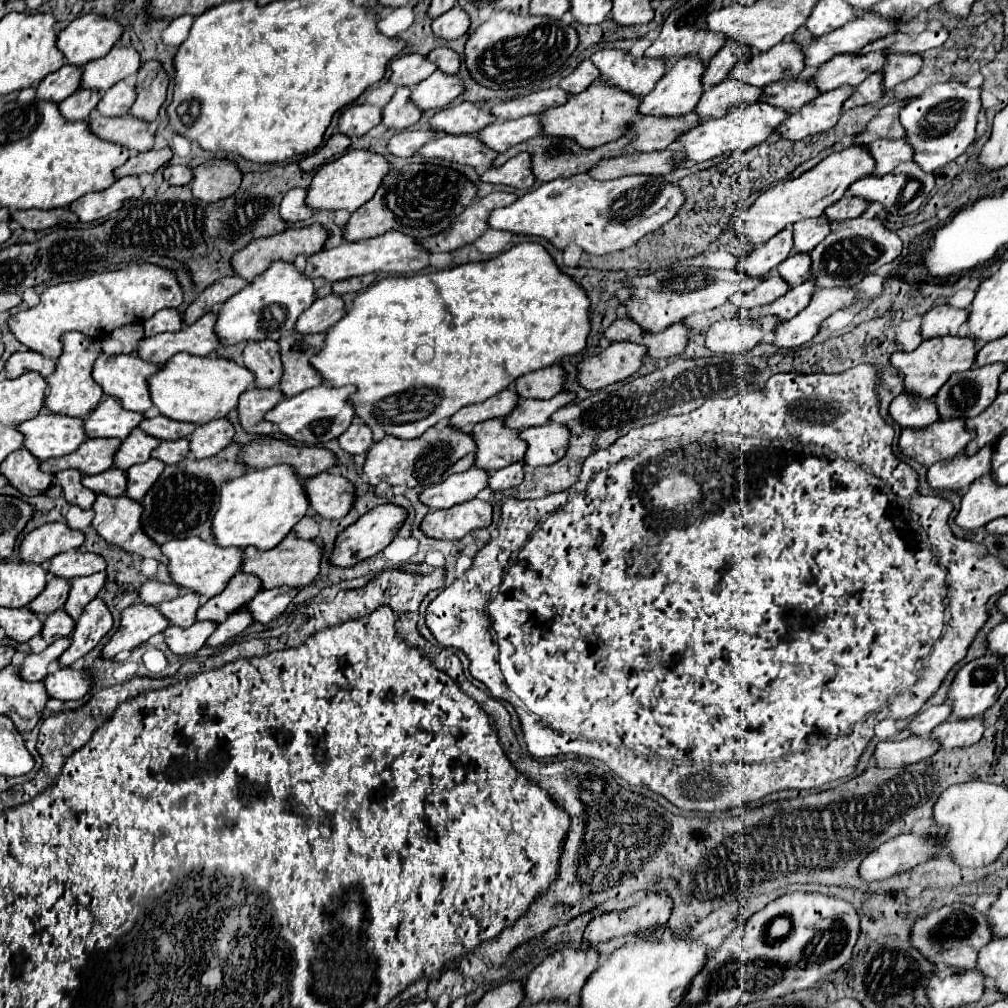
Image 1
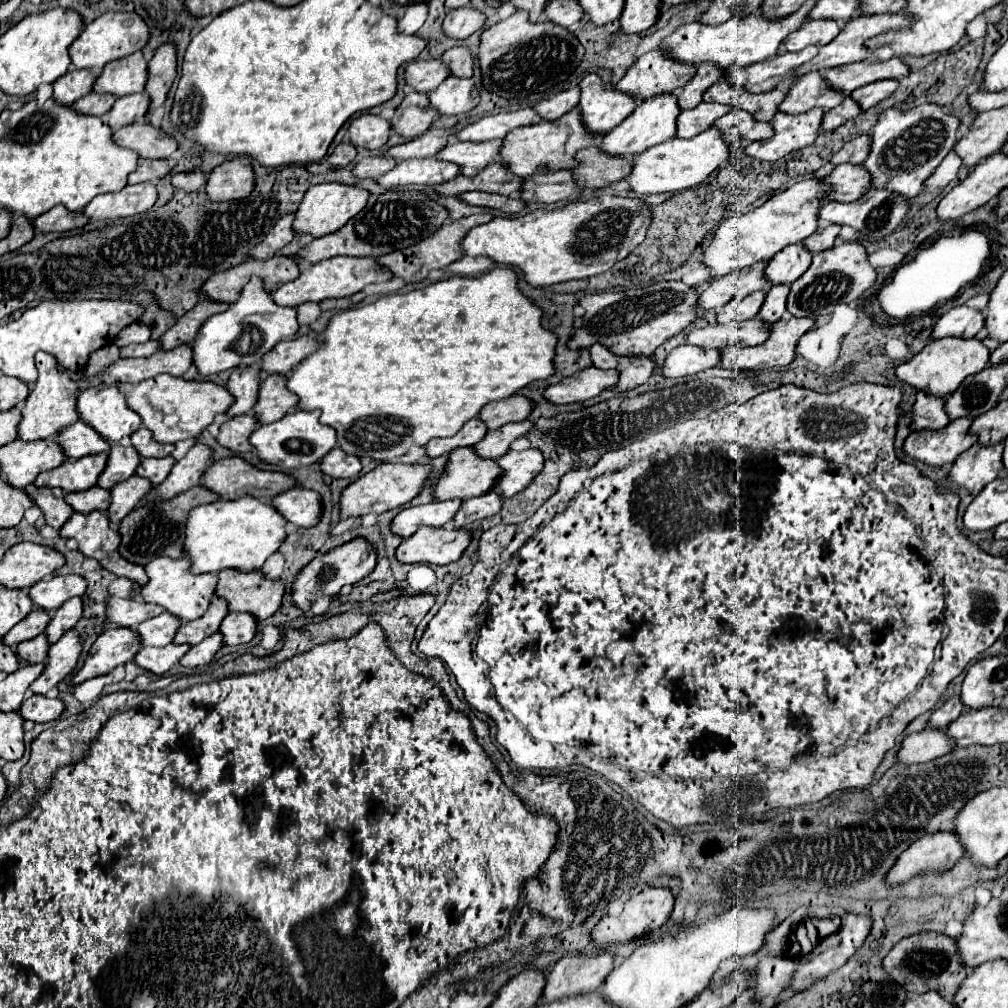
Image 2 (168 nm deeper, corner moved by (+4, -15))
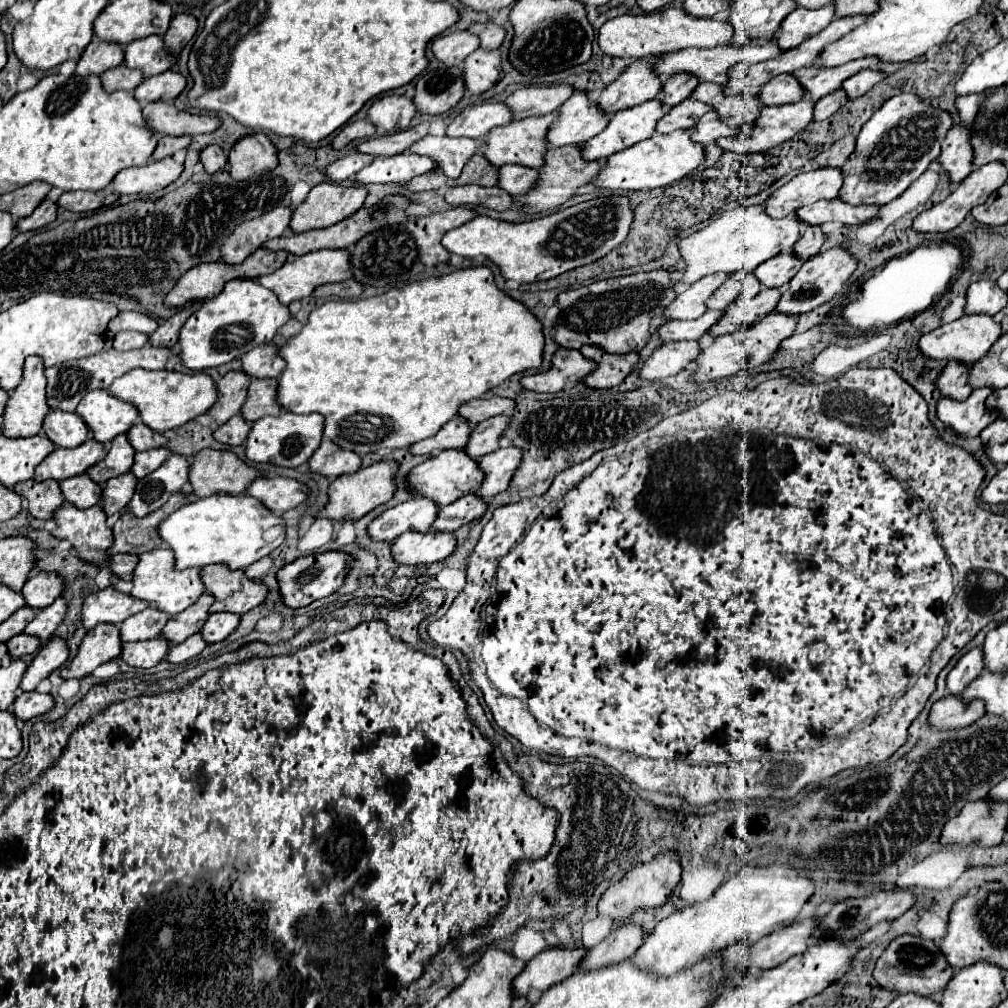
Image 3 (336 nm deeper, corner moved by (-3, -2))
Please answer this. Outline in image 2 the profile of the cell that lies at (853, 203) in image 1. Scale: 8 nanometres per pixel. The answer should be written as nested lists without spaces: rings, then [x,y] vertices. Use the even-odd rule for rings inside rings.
[[[821,224],[807,240],[803,240],[803,246],[807,246],[809,252],[823,252],[835,244],[835,238],[839,234],[841,226],[837,224]]]

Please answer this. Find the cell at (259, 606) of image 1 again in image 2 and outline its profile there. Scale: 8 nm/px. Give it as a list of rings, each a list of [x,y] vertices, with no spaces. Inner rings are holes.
[[[233,612],[223,618],[219,632],[223,636],[225,646],[247,644],[257,634],[257,620],[253,616],[243,614],[243,612],[239,612],[239,614]]]

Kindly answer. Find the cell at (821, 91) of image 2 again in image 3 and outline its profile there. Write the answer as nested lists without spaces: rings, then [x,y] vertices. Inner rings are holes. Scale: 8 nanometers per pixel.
[[[782,73],[774,77],[770,83],[762,87],[758,97],[762,99],[764,105],[784,105],[784,103],[796,103],[806,95],[806,89],[800,85],[800,81],[790,75]]]

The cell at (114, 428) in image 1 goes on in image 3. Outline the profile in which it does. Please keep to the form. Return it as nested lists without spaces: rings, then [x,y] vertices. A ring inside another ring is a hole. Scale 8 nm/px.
[[[50,411],[44,419],[44,433],[58,447],[78,447],[90,437],[90,429],[76,413]]]

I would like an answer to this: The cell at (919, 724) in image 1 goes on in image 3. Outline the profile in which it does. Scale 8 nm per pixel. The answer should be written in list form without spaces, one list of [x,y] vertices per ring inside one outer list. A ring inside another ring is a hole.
[[[972,649],[970,653],[966,653],[956,667],[948,673],[946,677],[946,689],[950,695],[960,697],[964,693],[964,689],[982,673],[984,665],[982,665],[982,649]]]

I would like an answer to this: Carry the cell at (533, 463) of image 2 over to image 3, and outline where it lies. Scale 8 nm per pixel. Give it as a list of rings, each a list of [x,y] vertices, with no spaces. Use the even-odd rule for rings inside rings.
[[[506,447],[496,449],[494,453],[488,453],[480,459],[480,467],[486,469],[486,481],[482,483],[482,489],[478,495],[482,495],[486,501],[490,501],[494,495],[506,491],[510,487],[510,481],[516,473],[516,469],[522,463],[522,449],[520,447]]]

